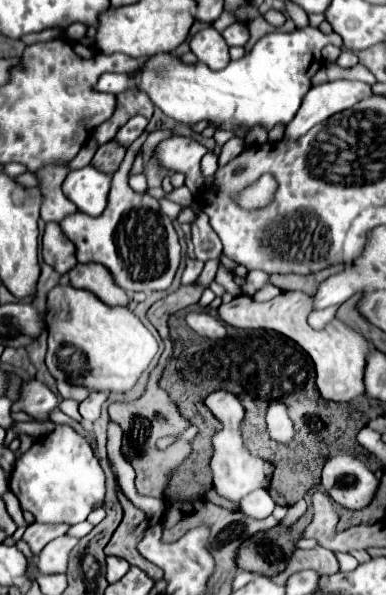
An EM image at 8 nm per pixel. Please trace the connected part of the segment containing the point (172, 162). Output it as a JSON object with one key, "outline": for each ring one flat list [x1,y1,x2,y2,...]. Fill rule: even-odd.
{"outline":[[171,136,167,140,161,140,155,150,153,158,157,158,159,166,167,172,183,172,185,186,191,190,191,194,199,192,203,188,203,174,199,170,199,162,207,148,187,136]]}

